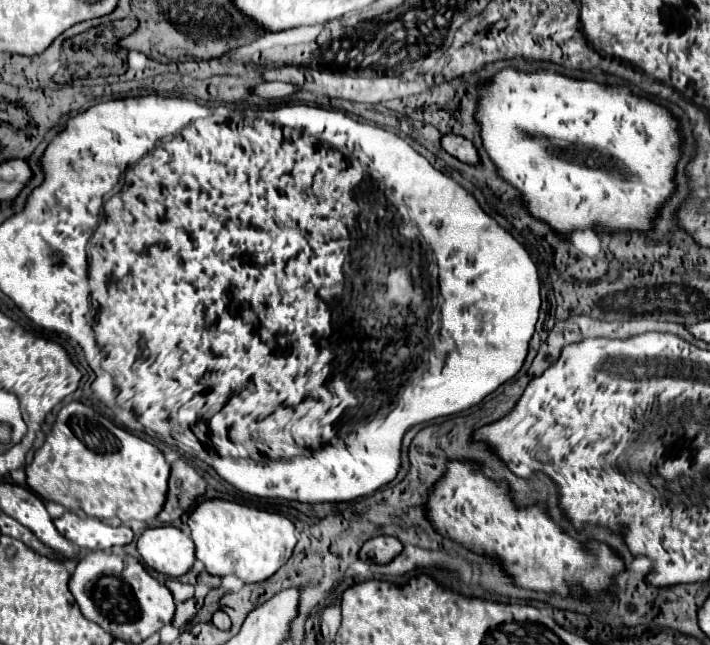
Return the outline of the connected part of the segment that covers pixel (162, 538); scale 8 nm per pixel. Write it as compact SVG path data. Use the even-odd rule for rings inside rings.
M173 526L145 530L137 542L137 550L149 568L171 578L187 574L195 562L195 544L191 536Z

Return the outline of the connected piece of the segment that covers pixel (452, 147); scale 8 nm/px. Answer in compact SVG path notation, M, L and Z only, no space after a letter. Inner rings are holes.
M445 134L441 138L441 146L443 150L447 150L451 156L455 156L457 160L465 162L465 164L481 164L481 158L479 158L479 152L477 148L473 146L473 142L461 138L461 136L455 136L455 134Z

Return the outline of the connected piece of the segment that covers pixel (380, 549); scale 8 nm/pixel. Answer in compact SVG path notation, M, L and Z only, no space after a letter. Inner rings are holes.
M377 536L363 544L359 550L361 560L375 560L379 564L391 562L399 552L403 550L403 544L393 536Z

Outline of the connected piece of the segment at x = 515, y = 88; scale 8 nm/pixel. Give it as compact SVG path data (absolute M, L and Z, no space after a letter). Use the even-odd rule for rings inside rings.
M507 68L501 70L493 82L479 88L479 110L475 118L481 126L483 146L495 162L499 176L517 190L525 188L523 204L527 210L559 234L595 228L595 222L599 222L599 230L609 232L651 230L659 204L667 200L675 188L673 176L679 160L677 120L669 110L645 98L639 100L637 96L631 96L623 86L573 80L559 76L553 70L525 74ZM621 178L623 188L615 188L615 182Z

